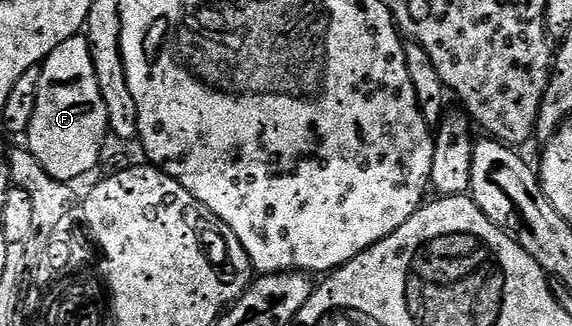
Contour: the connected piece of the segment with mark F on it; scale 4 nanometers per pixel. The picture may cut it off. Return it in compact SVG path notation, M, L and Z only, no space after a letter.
M83 36L63 40L51 56L41 63L39 76L39 96L35 104L35 116L27 131L27 149L38 158L38 163L53 178L63 183L76 183L76 178L98 169L101 155L106 149L105 137L110 137L107 104L103 104L103 96L99 92L99 80L95 80L95 64L91 60L89 41Z

